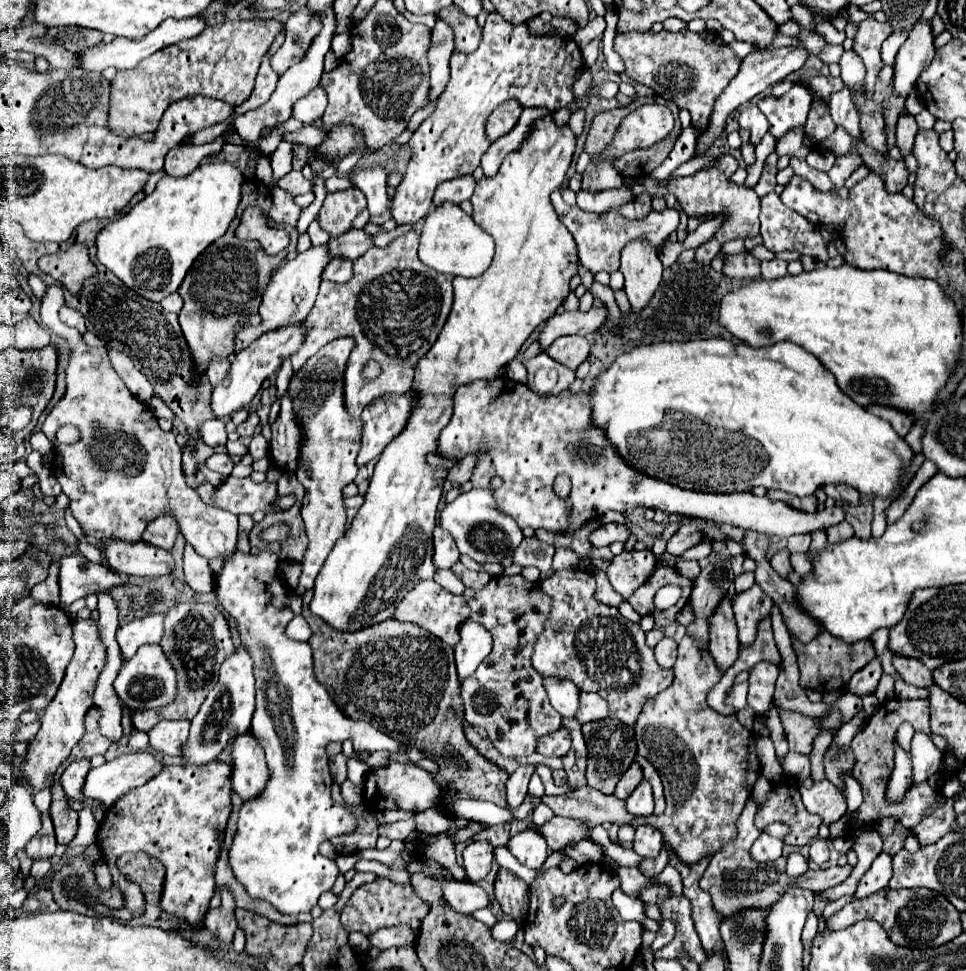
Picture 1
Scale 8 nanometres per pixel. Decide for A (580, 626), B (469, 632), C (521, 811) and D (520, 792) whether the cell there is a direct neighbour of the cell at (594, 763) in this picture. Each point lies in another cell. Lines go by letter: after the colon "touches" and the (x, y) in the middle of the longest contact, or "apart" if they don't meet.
A: touches (619, 721)
B: apart
C: apart
D: apart

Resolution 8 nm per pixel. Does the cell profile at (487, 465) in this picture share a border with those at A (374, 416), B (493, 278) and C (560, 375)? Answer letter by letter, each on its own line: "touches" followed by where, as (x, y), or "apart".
A: apart
B: touches (452, 404)
C: touches (544, 395)

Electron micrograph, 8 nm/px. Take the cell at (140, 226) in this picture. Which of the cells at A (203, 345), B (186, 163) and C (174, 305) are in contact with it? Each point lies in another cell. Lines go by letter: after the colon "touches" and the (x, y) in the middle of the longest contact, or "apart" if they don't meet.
A: touches (198, 257)
B: touches (186, 174)
C: touches (167, 295)

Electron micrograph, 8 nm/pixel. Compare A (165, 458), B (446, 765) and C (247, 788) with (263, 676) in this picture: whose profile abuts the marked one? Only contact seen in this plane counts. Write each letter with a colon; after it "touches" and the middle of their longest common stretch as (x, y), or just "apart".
A: touches (229, 555)
B: touches (354, 718)
C: touches (265, 762)

